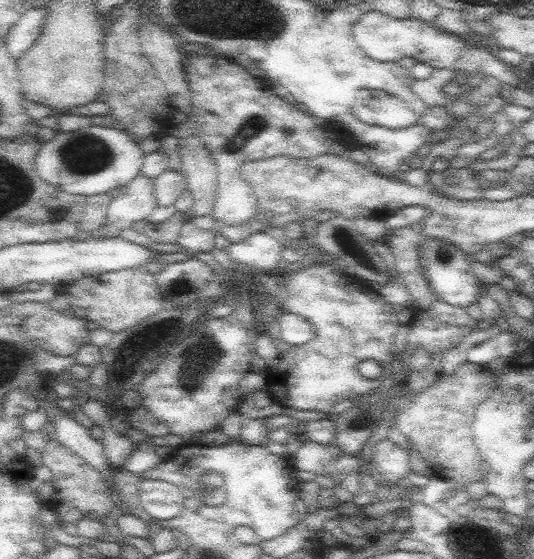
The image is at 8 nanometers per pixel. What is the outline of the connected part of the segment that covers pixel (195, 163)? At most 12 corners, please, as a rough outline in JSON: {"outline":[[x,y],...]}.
{"outline":[[194,135],[178,142],[195,200],[190,214],[211,214],[217,166]]}

